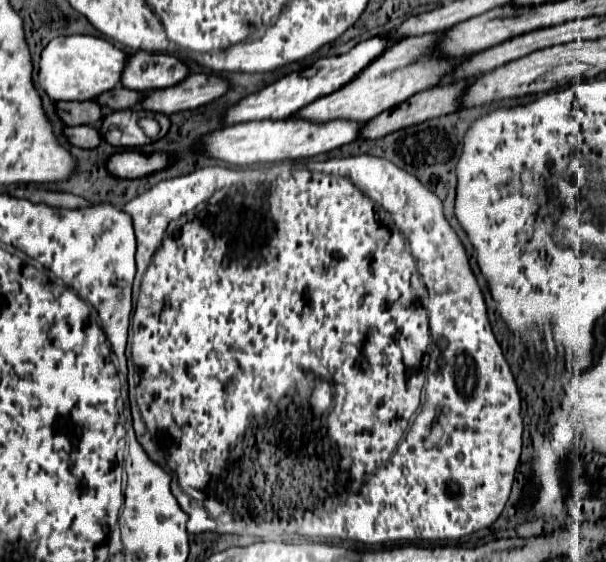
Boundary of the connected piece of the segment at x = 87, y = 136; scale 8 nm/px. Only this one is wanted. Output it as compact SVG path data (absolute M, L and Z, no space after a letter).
M75 126L75 128L63 128L63 136L71 146L77 148L95 148L101 142L101 136L97 128L91 126Z

